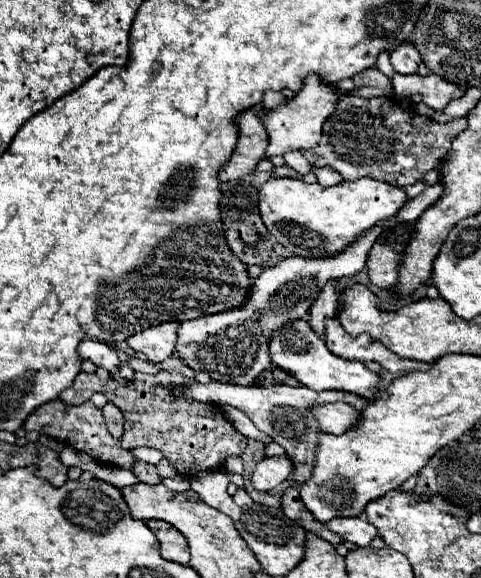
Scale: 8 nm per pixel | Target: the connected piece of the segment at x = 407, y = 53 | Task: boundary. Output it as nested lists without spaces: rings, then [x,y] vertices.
[[[405,43],[405,45],[399,45],[391,53],[391,63],[393,63],[393,69],[397,73],[411,75],[411,73],[417,73],[421,57],[419,57],[419,51],[411,43]]]

